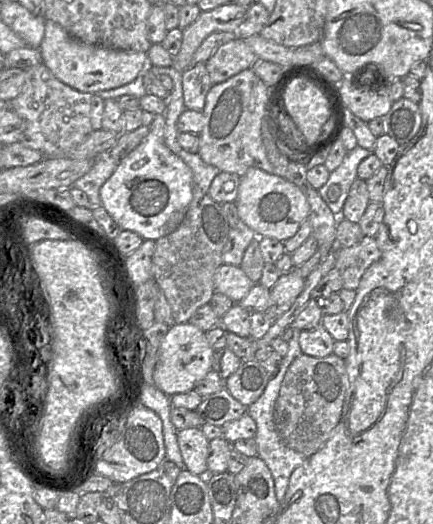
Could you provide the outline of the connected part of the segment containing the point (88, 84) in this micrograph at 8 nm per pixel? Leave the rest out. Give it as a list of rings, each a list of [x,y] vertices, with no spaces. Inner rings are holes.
[[[46,20],[44,38],[39,46],[42,62],[64,84],[80,92],[97,93],[128,84],[148,66],[146,52],[123,51],[82,43],[58,23]]]

